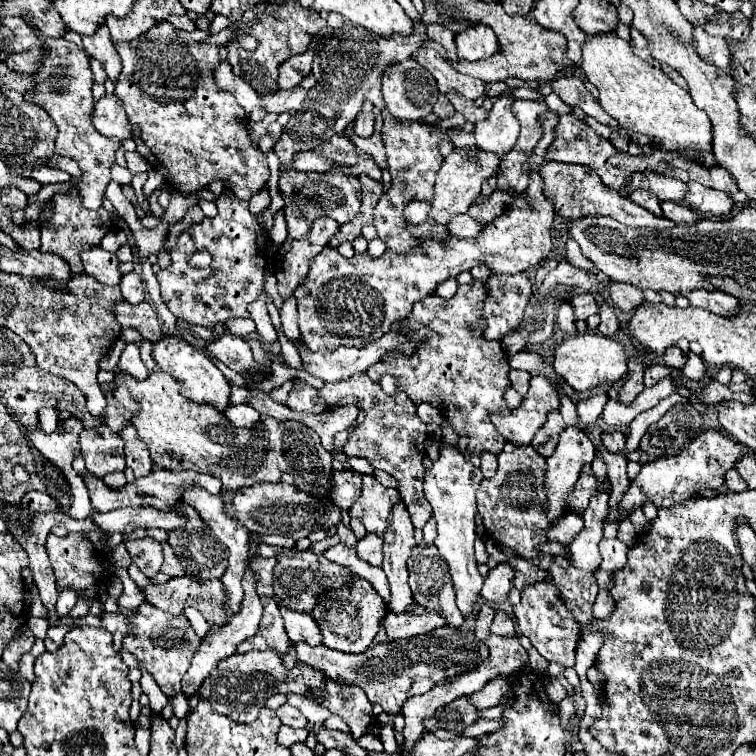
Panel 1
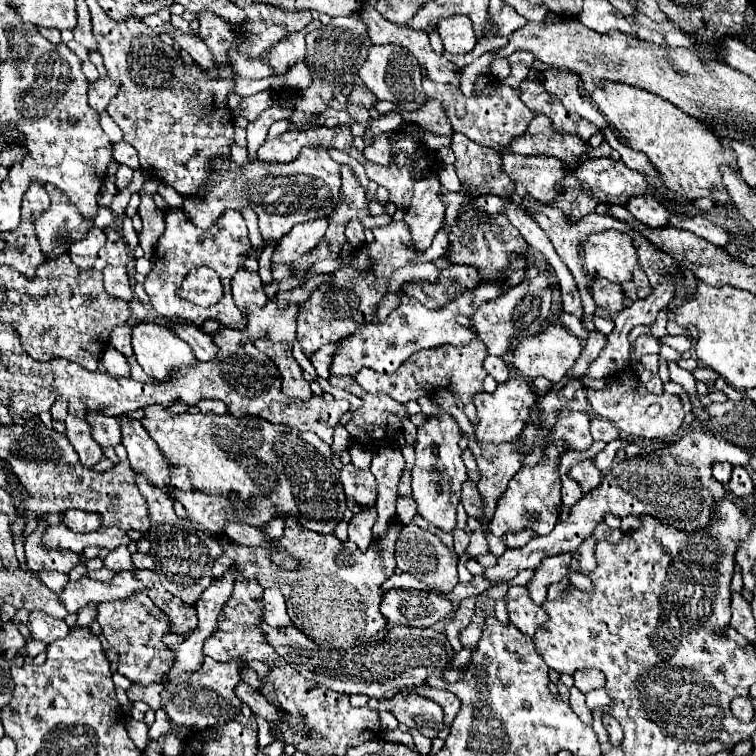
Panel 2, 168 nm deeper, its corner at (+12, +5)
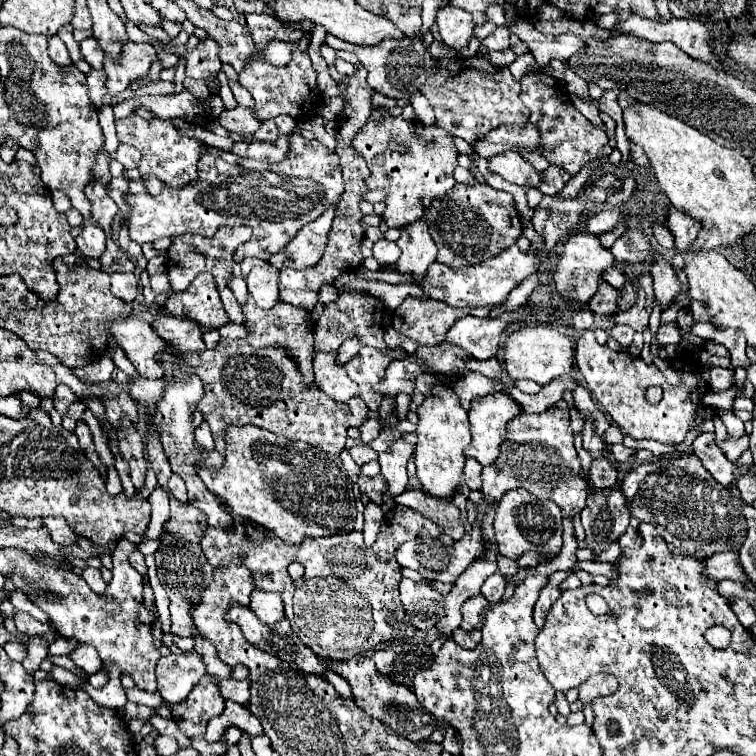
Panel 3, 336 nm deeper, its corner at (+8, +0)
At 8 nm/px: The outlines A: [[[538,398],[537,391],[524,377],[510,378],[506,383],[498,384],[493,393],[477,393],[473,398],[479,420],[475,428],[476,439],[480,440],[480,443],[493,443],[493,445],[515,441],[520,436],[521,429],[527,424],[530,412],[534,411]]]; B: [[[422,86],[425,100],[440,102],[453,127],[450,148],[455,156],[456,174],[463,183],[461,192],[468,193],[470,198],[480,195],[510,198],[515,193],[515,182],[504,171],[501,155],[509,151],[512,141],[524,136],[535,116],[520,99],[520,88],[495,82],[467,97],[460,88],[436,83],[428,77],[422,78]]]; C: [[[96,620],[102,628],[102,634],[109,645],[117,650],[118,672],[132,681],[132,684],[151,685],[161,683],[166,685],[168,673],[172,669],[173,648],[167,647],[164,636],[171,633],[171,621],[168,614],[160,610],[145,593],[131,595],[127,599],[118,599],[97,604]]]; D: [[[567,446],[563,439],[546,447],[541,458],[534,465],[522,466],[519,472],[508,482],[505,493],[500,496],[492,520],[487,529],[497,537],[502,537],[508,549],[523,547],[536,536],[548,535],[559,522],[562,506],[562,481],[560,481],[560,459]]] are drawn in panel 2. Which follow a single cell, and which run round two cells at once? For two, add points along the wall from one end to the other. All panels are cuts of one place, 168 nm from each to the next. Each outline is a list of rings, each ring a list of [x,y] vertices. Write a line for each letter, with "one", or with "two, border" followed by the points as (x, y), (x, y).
A: one
B: two, border (453, 132), (462, 132), (484, 147), (489, 147), (500, 156)
C: one
D: two, border (537, 535), (531, 528), (524, 527), (517, 531), (508, 530), (502, 537)

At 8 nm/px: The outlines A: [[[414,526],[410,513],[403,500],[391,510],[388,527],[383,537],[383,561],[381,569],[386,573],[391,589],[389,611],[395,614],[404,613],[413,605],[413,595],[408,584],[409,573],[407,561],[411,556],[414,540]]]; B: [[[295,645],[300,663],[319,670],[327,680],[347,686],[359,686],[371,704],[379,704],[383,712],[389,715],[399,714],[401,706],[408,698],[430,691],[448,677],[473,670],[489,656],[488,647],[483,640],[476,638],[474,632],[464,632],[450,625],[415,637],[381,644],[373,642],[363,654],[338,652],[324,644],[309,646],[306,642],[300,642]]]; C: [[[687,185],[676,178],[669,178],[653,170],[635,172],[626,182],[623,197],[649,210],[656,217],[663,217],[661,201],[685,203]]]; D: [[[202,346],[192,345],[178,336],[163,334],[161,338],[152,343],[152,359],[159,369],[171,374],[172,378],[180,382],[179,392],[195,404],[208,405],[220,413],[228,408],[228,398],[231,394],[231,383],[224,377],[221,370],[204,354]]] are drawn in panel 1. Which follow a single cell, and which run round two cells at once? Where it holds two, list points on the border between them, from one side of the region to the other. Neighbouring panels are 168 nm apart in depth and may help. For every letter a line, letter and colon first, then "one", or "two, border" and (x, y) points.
A: one
B: one
C: two, border (629, 196), (635, 189), (645, 189), (661, 200)
D: one

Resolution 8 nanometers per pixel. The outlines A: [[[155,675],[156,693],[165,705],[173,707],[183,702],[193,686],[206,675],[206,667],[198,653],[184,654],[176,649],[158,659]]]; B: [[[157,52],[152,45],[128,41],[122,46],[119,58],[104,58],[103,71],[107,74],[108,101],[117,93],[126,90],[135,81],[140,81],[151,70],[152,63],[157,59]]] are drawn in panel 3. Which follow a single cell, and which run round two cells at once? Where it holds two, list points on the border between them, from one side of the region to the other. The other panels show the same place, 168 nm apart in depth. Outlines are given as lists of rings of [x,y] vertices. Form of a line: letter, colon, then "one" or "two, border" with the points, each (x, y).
A: one
B: one

